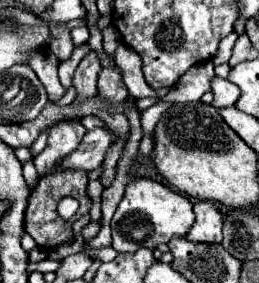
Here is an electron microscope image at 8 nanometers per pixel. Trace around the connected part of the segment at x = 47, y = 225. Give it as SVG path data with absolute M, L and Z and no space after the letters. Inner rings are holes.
M57 170L57 172L51 172L51 174L43 176L37 182L37 186L31 192L31 204L27 206L27 234L33 236L37 246L41 246L45 250L51 250L51 248L55 248L55 246L59 246L59 244L63 244L71 238L71 224L75 220L79 220L81 216L89 214L89 210L93 206L89 194L87 194L87 184L89 184L89 172L87 170ZM63 196L73 196L81 204L77 214L75 214L75 220L71 220L71 222L59 218L57 212L55 212L57 202Z

